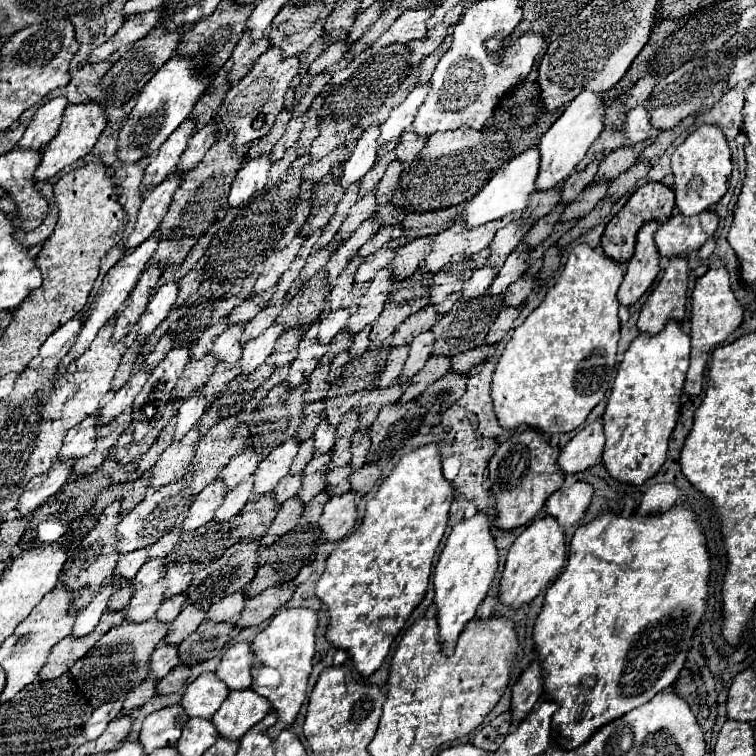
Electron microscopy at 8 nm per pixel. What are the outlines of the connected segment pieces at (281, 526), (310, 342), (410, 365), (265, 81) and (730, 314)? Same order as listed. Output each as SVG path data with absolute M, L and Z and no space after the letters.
M289 499L281 505L281 509L277 511L277 517L273 519L269 531L261 537L261 543L263 543L263 549L273 545L281 535L285 535L287 531L291 531L295 525L297 525L297 519L301 517L301 511L303 511L303 503L299 503L297 499Z
M303 339L297 347L297 357L291 363L289 369L289 379L287 379L287 387L295 389L299 387L317 367L319 359L329 351L329 345L319 345L317 339Z
M427 331L427 333L417 335L417 337L409 343L409 357L407 357L405 365L403 365L401 375L397 377L399 381L409 381L409 379L415 375L415 371L419 371L419 369L425 365L425 361L431 357L433 341L435 341L435 337Z
M275 47L267 49L255 61L255 67L251 67L251 71L237 85L233 85L231 91L227 91L219 107L219 119L221 119L217 123L219 135L223 137L227 133L233 133L233 147L243 147L253 143L255 139L261 139L271 129L275 117L283 111L283 97L297 73L299 73L297 57L283 59L279 49Z
M719 265L715 269L709 269L705 275L701 275L695 283L695 289L693 289L693 305L691 305L691 365L689 365L689 371L687 371L687 379L685 379L685 387L683 391L687 395L699 395L701 389L703 389L703 373L705 373L705 367L707 363L701 361L701 357L705 355L705 361L707 361L707 355L717 347L721 345L743 321L743 307L741 303L735 299L733 291L731 291L731 281L729 281L729 273L725 269L725 265Z

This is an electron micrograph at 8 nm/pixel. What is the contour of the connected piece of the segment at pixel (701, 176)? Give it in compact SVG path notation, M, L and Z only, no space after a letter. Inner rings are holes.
M701 125L687 139L675 147L671 157L671 167L675 175L675 199L683 215L697 215L699 211L715 205L729 189L729 177L733 171L731 151L723 131L717 125Z

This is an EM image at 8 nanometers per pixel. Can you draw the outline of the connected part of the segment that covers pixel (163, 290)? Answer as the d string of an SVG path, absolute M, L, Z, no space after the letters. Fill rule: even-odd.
M165 283L163 287L159 287L159 291L151 297L147 311L141 315L139 323L137 323L137 341L139 337L149 337L153 333L153 329L167 317L167 313L171 311L175 297L179 291L179 283Z

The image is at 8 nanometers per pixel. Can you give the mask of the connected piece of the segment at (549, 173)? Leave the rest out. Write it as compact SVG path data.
M593 91L579 93L577 99L565 107L561 117L551 125L551 129L547 133L541 135L541 139L537 143L537 149L539 149L539 175L535 181L537 191L555 187L557 183L561 183L563 179L567 179L573 173L575 165L585 157L589 145L603 131L603 127L605 127L603 115L605 115L605 107L601 101L601 93L593 93Z

